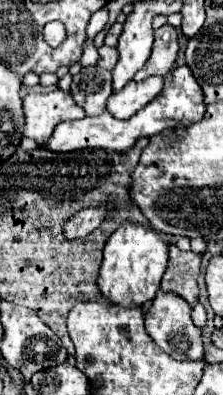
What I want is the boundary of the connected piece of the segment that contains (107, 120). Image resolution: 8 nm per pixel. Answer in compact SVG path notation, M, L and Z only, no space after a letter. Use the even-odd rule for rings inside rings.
M186 65L174 67L170 73L164 75L162 93L158 93L144 109L140 109L128 121L118 121L110 113L102 113L98 117L84 117L82 121L66 121L54 129L54 135L46 141L44 149L54 153L70 153L80 149L110 149L116 153L124 153L140 137L152 137L164 129L186 127L190 123L200 121L204 117L204 111L206 105L202 101L202 89L196 83L190 69Z

